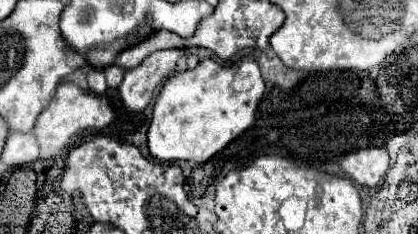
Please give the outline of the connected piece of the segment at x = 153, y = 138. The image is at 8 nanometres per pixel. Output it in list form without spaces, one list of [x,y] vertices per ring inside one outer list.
[[[245,56],[231,66],[205,58],[193,70],[175,72],[161,88],[153,108],[147,130],[149,154],[159,162],[207,162],[255,124],[263,94],[265,82],[253,56]]]

